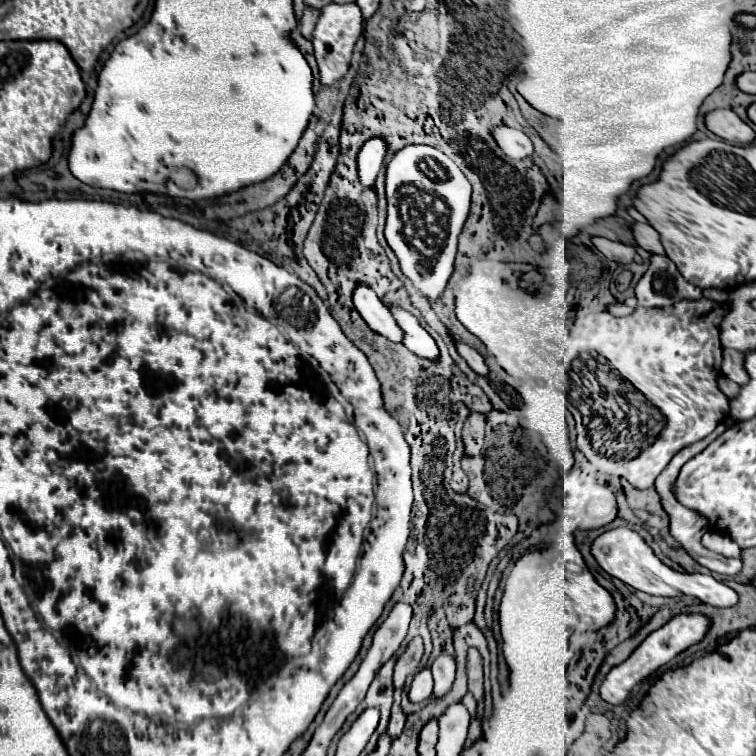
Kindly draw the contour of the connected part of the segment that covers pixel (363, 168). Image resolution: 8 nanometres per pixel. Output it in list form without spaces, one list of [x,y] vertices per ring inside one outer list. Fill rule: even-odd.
[[[380,136],[366,140],[366,144],[362,146],[362,150],[358,154],[358,174],[360,174],[360,182],[364,186],[374,184],[374,180],[376,180],[380,168],[382,168],[386,150],[388,150],[386,140],[380,138]]]

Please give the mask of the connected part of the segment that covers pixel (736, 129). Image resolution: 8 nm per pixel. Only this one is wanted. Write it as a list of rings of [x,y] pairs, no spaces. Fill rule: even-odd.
[[[712,110],[704,116],[706,128],[714,132],[718,138],[732,142],[732,144],[750,144],[754,140],[754,130],[738,118],[732,110]]]

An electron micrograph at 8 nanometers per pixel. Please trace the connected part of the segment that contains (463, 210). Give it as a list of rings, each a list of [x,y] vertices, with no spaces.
[[[422,144],[404,146],[402,150],[394,154],[394,158],[388,164],[388,170],[386,170],[388,218],[386,218],[384,234],[390,248],[396,252],[400,260],[402,272],[406,274],[408,280],[412,280],[412,284],[426,298],[438,298],[444,292],[448,278],[452,276],[458,234],[470,212],[470,194],[472,194],[472,186],[468,178],[448,156],[444,156],[444,152],[440,152],[434,146],[422,146]]]

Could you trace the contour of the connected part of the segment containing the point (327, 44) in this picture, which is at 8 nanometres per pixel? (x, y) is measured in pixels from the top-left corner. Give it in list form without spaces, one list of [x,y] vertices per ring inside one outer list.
[[[332,2],[322,10],[320,20],[312,34],[314,56],[318,62],[322,86],[332,86],[334,82],[338,82],[346,76],[346,72],[350,68],[350,60],[352,60],[352,50],[354,50],[356,40],[362,34],[362,28],[364,28],[364,20],[362,20],[362,12],[356,4],[334,4]]]

